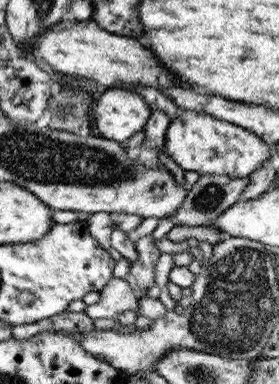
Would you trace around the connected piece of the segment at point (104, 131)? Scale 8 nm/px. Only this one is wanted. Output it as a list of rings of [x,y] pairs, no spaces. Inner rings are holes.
[[[107,88],[91,106],[91,116],[102,139],[118,143],[143,129],[150,108],[141,95],[129,89]]]

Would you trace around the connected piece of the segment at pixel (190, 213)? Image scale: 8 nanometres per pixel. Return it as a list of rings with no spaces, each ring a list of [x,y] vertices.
[[[204,174],[187,191],[183,204],[171,216],[179,226],[209,224],[218,214],[237,202],[247,186],[247,178]]]

